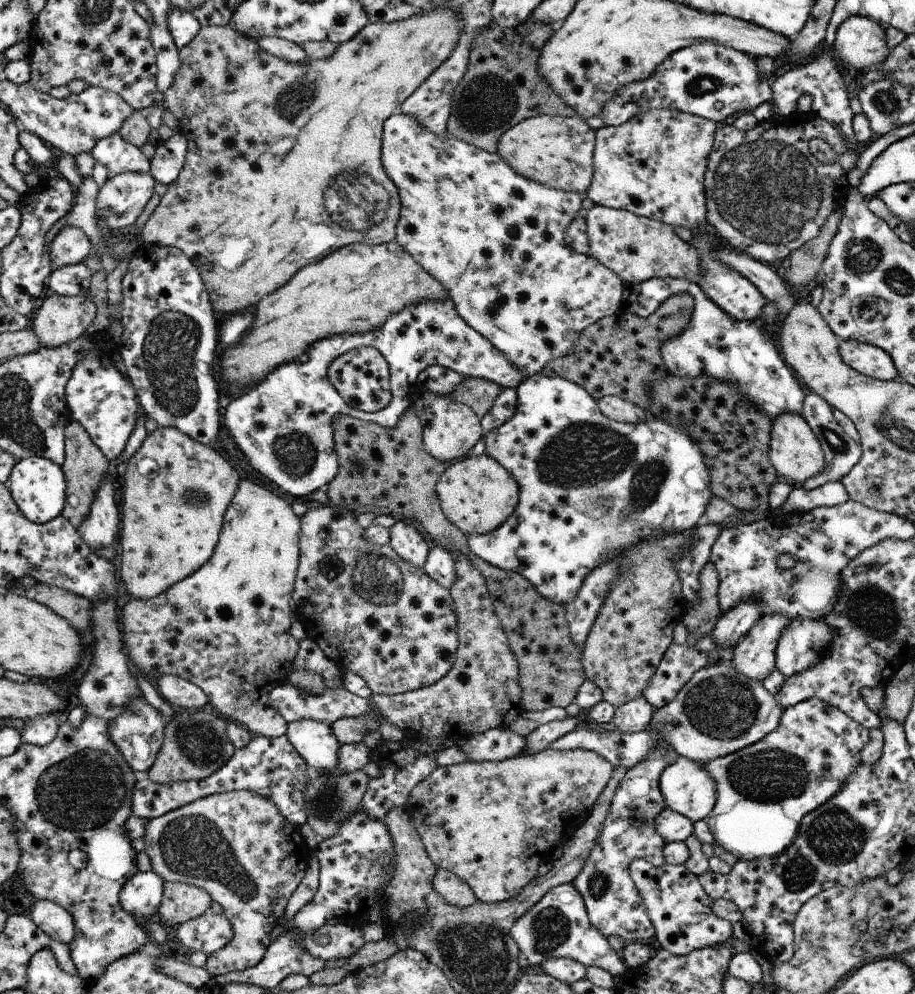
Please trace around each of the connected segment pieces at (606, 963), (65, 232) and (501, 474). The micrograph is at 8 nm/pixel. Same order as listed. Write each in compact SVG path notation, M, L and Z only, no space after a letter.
M572 883L548 890L534 907L514 922L510 937L531 966L540 966L551 959L570 958L584 967L600 967L612 977L622 977L628 970L620 956L621 952L616 951L606 936L590 923L582 896L579 896Z
M66 226L54 238L50 249L50 261L54 271L84 263L93 251L92 242L78 227Z
M490 456L464 457L447 464L435 486L446 518L467 535L482 535L500 528L519 501L519 488L509 472Z

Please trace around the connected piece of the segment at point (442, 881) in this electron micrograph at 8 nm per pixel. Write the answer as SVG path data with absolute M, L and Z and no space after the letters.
M437 868L433 879L433 888L447 904L456 907L468 907L477 901L470 886L467 886L458 876L444 868Z

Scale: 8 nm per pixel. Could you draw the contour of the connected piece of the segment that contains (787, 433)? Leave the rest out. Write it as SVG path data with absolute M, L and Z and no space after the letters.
M784 412L772 421L769 460L778 477L790 484L803 484L825 470L825 455L810 426L798 413Z

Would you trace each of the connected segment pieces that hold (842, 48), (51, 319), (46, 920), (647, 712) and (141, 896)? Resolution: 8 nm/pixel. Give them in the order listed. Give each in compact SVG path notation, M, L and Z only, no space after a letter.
M850 16L838 26L830 46L844 64L862 71L880 68L890 56L886 44L886 29L865 16Z
M52 293L42 302L42 307L30 317L30 329L37 334L41 347L57 348L80 339L94 322L97 305L86 296L64 297Z
M38 899L32 906L30 916L34 916L34 920L38 920L38 928L50 932L54 940L68 944L74 939L76 932L72 916L58 904L52 904L47 899Z
M640 696L615 708L611 725L620 733L638 733L649 729L654 708Z
M154 871L137 872L121 889L120 900L125 912L133 917L158 919L164 878Z

